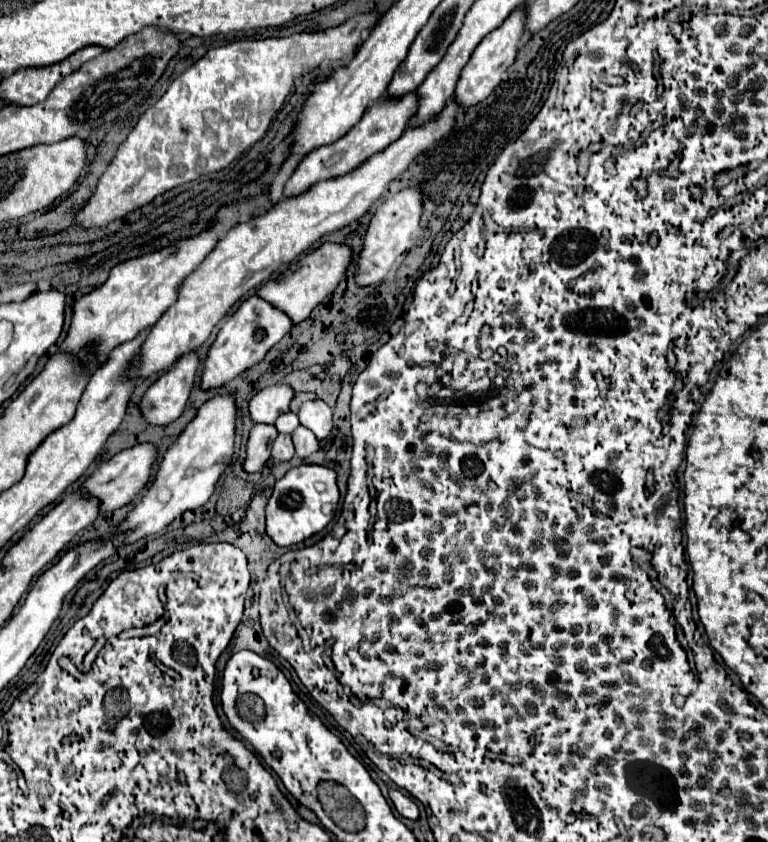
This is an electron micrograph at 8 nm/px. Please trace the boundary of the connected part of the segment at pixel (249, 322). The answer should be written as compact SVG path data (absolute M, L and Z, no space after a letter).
M251 295L249 299L245 299L239 305L239 309L227 319L227 323L217 333L217 339L211 345L211 349L207 353L207 359L203 363L203 373L201 373L199 387L203 391L211 391L211 389L221 389L221 387L229 385L237 375L251 369L259 361L263 361L265 353L277 341L281 341L283 335L287 335L291 327L293 327L293 323L285 313L281 313L279 309L269 305L267 301L259 299L257 295Z

